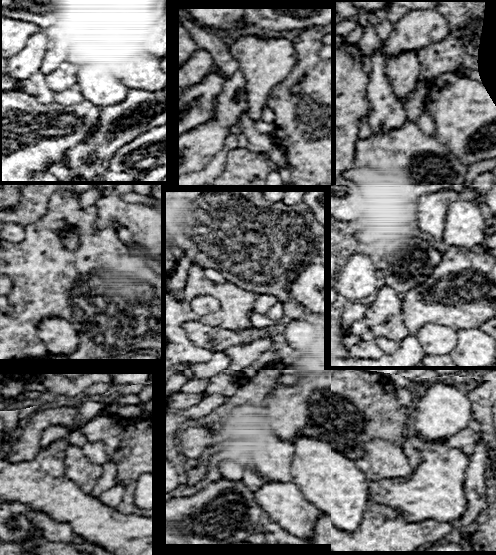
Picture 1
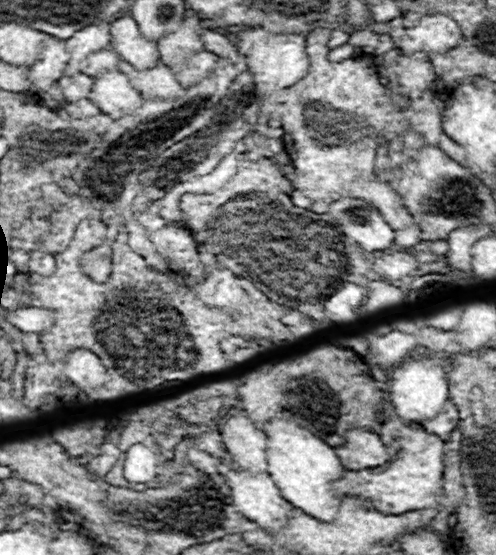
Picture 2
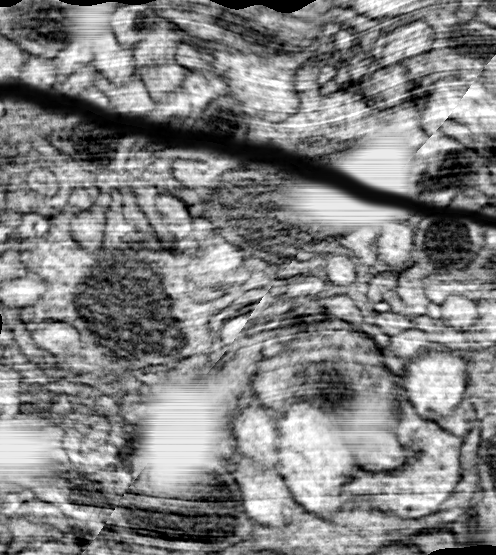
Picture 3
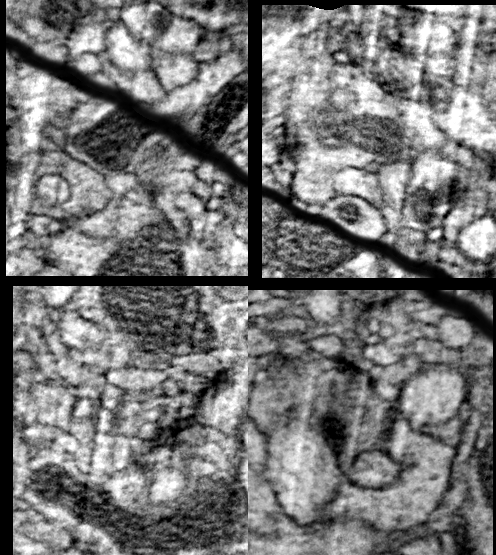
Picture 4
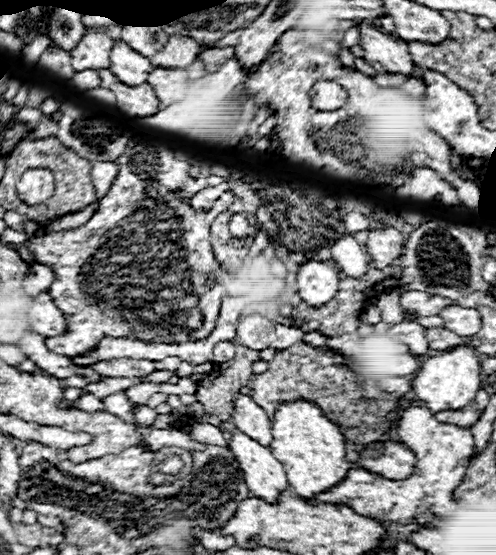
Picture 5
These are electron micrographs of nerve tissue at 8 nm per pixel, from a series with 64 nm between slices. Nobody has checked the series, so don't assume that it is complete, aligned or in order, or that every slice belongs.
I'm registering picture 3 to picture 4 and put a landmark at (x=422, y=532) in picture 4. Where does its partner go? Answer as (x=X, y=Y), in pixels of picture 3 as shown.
(x=434, y=522)

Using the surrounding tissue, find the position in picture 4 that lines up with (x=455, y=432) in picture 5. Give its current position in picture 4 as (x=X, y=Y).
(x=438, y=442)

